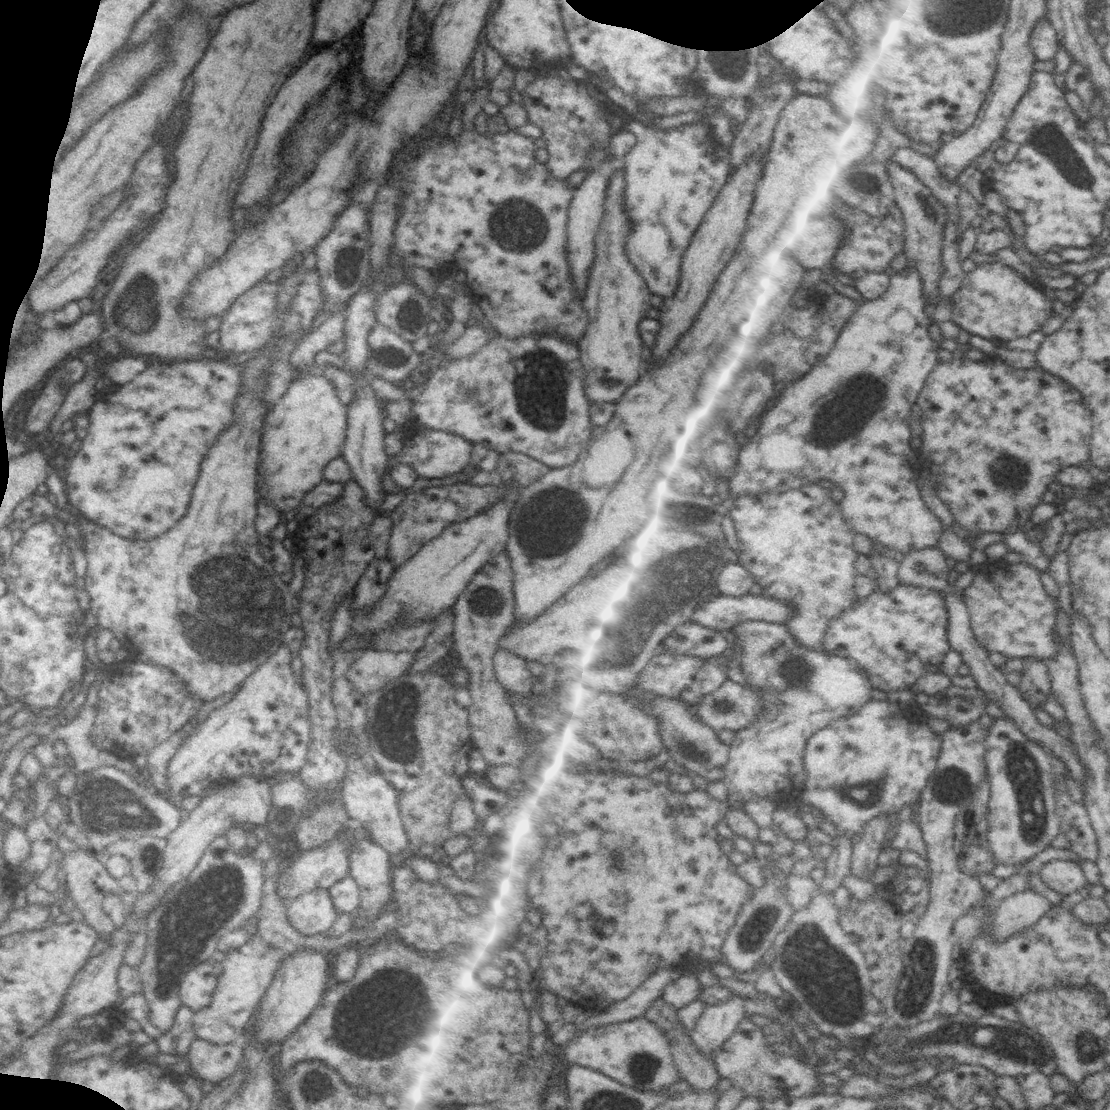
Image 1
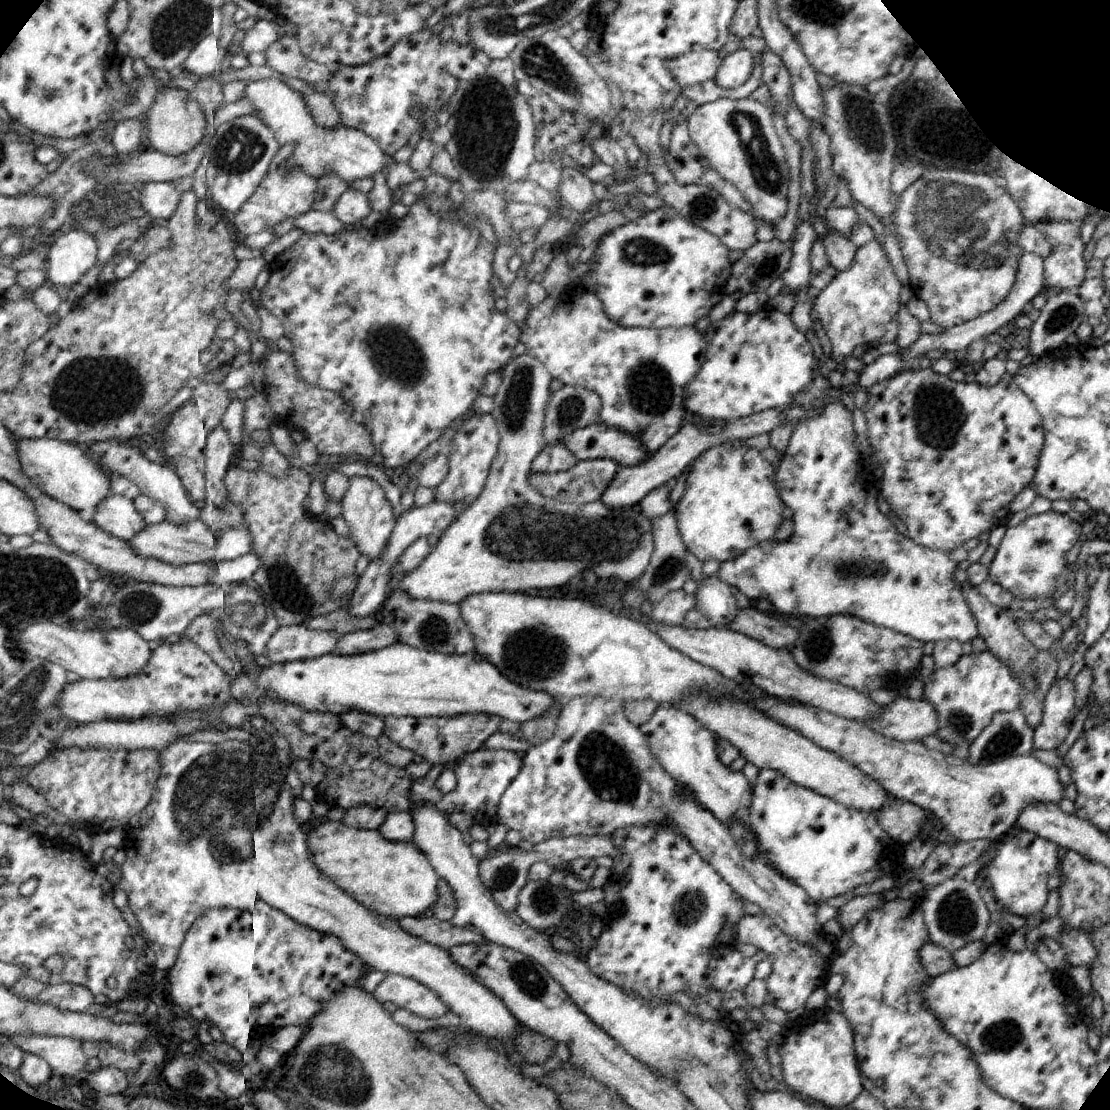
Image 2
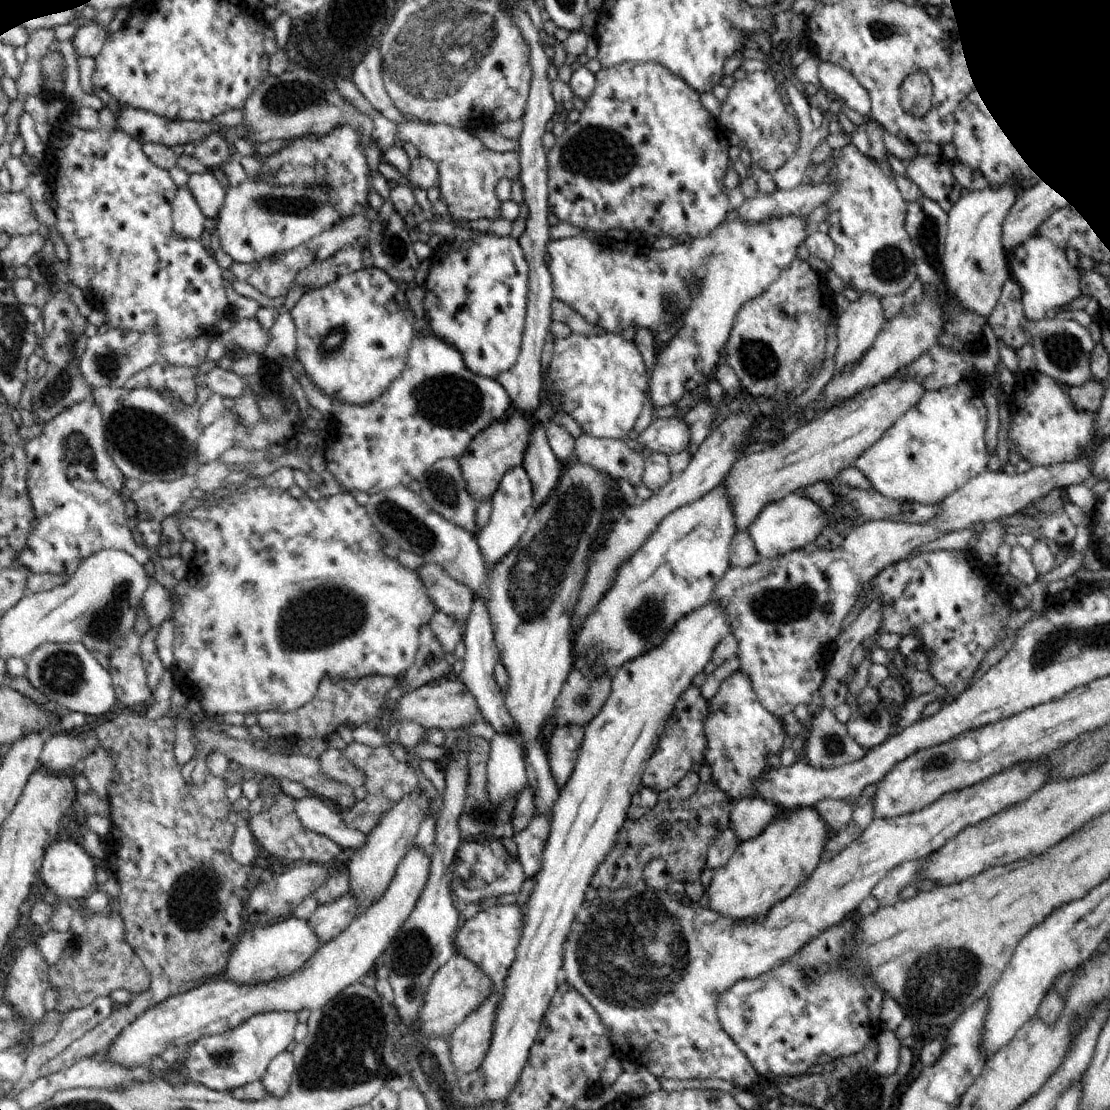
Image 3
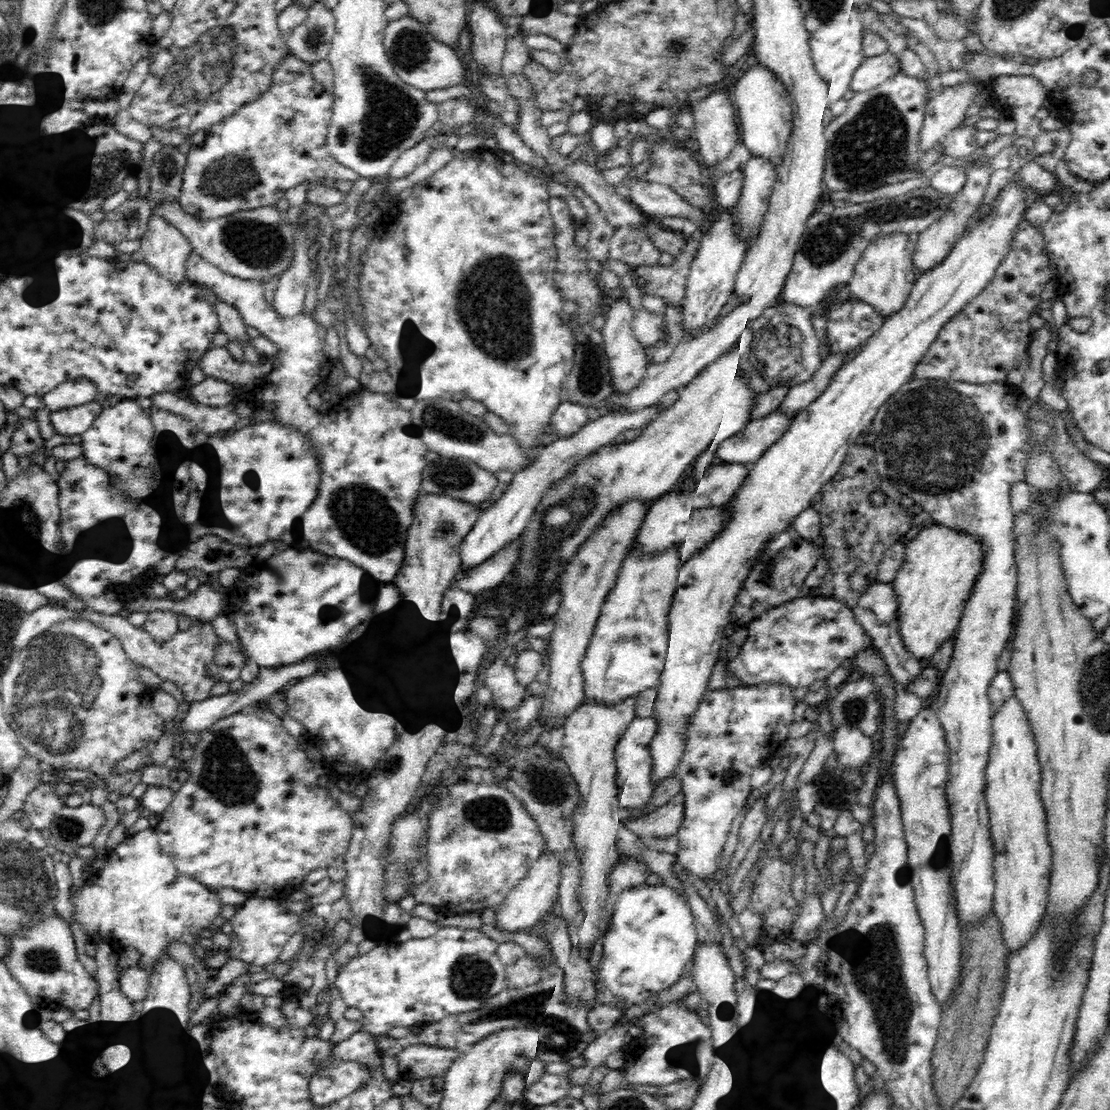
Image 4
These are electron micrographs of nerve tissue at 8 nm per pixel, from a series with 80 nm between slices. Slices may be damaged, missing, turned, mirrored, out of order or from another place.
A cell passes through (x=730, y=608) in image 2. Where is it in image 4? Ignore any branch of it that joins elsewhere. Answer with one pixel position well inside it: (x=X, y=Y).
(x=500, y=679)

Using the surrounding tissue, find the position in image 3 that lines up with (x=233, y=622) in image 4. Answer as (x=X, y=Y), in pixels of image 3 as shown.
(x=465, y=233)

